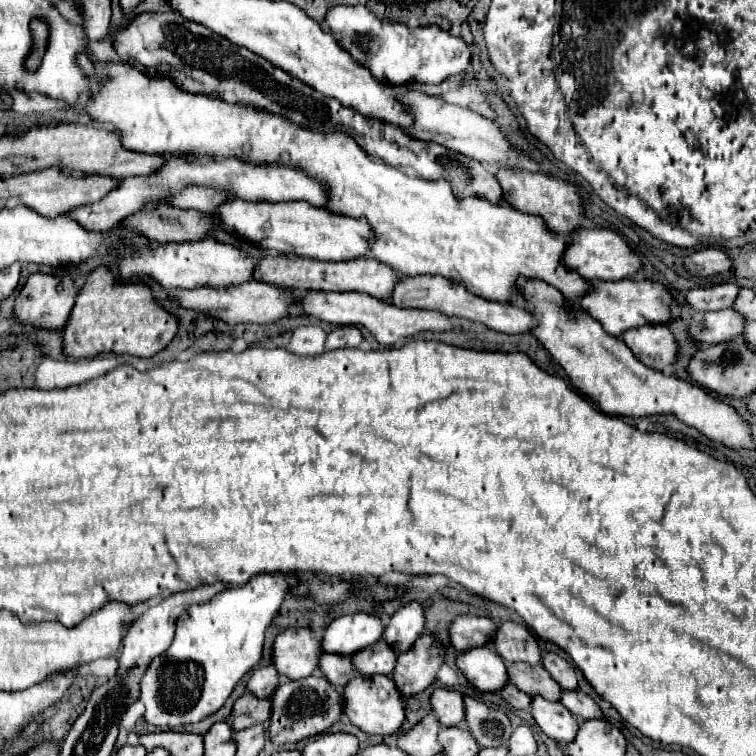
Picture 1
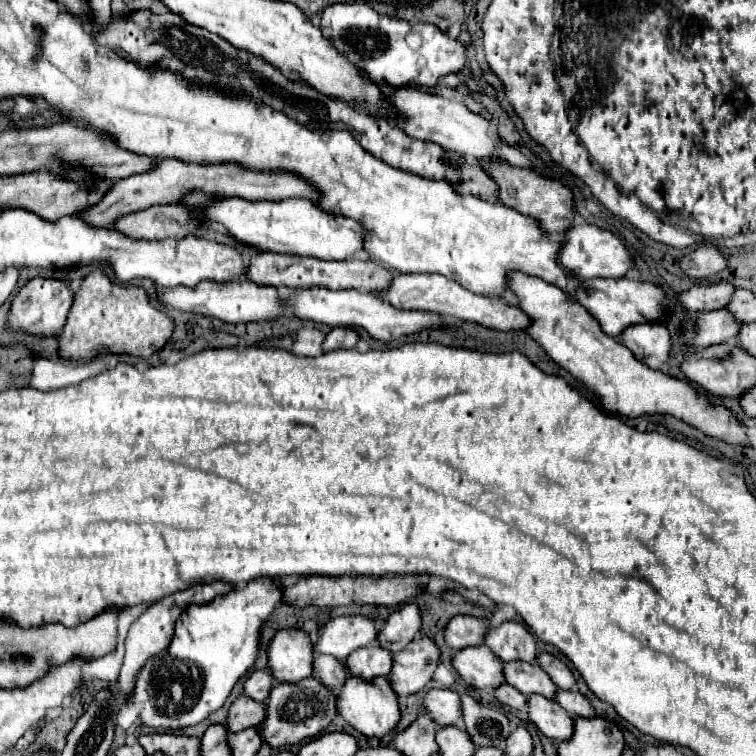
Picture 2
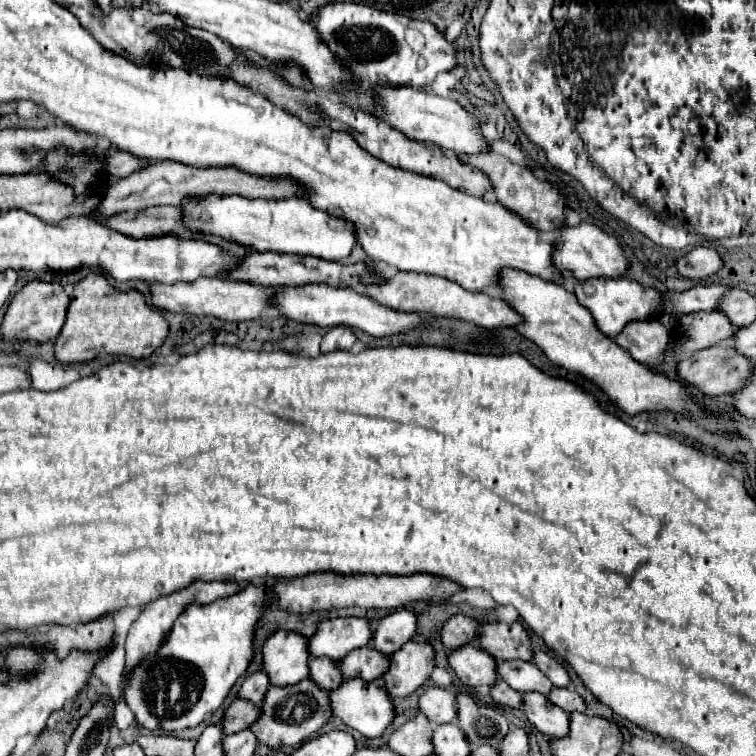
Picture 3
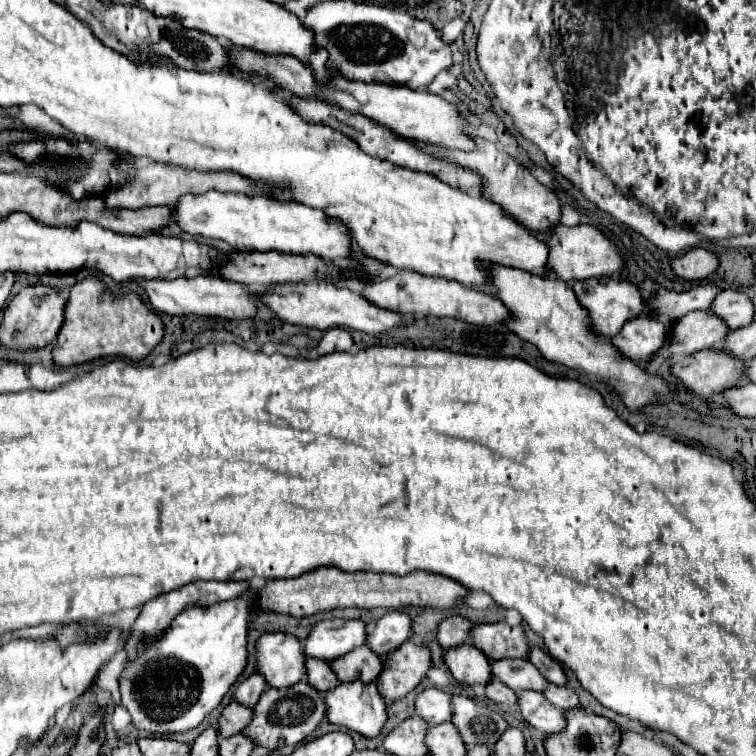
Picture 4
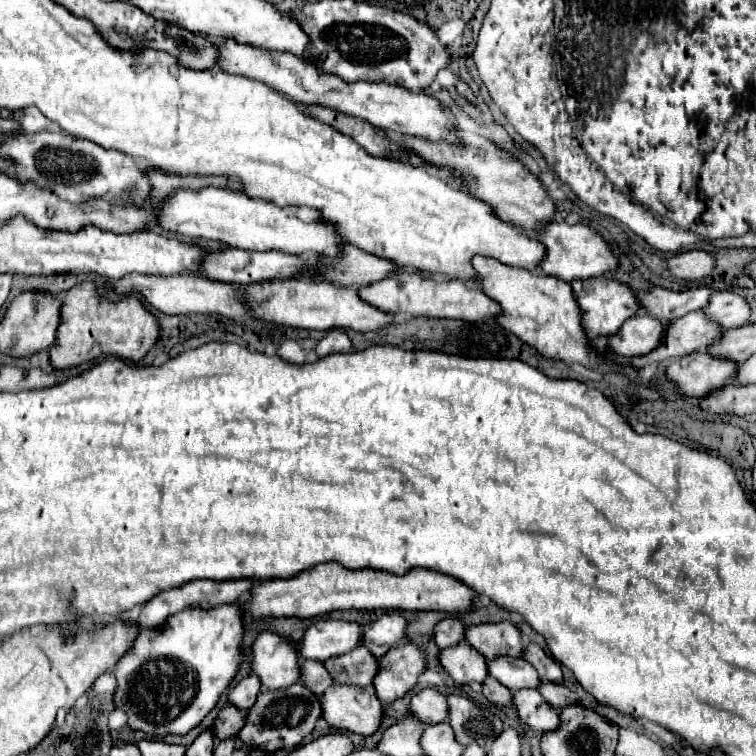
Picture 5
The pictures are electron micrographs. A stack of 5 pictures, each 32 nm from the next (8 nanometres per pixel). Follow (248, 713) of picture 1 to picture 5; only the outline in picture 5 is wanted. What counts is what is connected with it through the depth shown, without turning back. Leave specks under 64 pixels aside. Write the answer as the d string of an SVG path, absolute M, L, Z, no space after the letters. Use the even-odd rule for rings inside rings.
M224 706L214 720L212 732L218 740L234 738L240 732L240 728L244 726L244 720L246 720L246 712L238 710L234 706Z

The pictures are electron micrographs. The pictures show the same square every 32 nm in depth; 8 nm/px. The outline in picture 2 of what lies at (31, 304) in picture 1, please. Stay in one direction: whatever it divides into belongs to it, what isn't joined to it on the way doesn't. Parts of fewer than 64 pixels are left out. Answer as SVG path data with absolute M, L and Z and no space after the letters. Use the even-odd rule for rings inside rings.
M32 278L12 300L8 318L6 318L6 330L32 334L32 336L58 336L62 332L62 326L66 324L66 316L70 312L74 294L70 290L68 282L62 280L46 280L46 278Z

